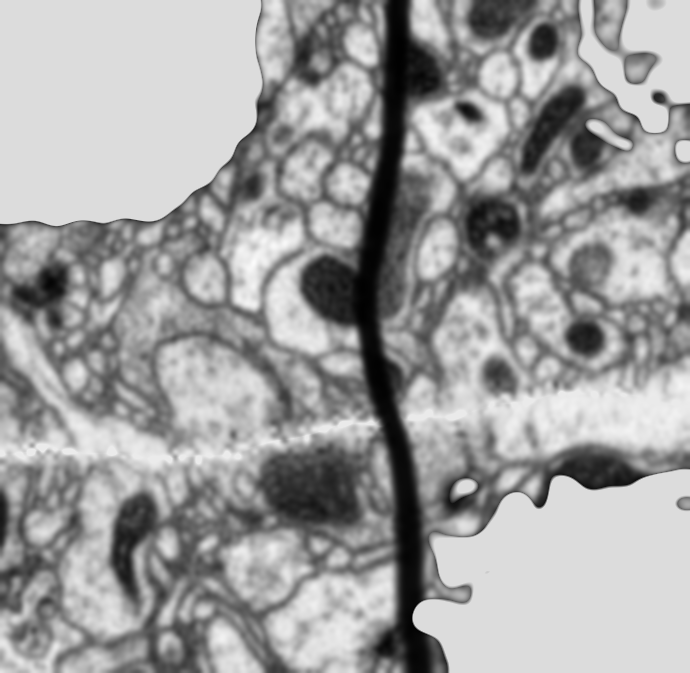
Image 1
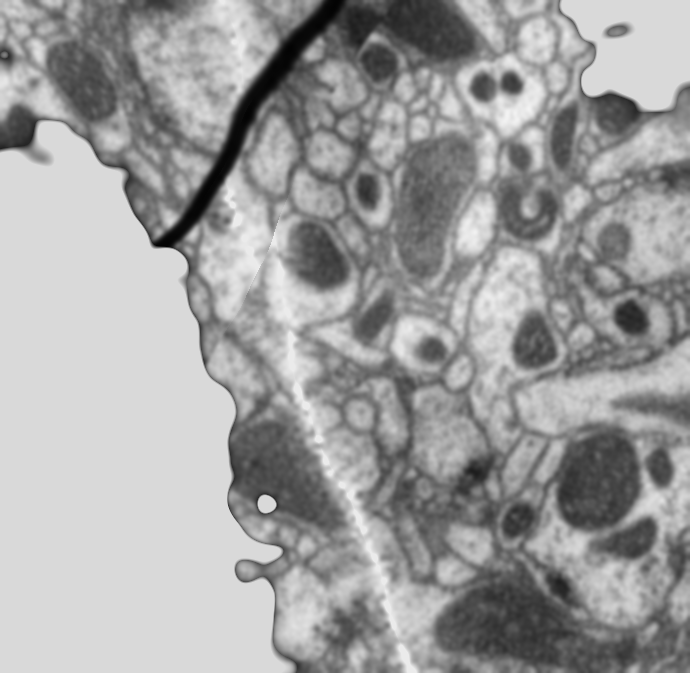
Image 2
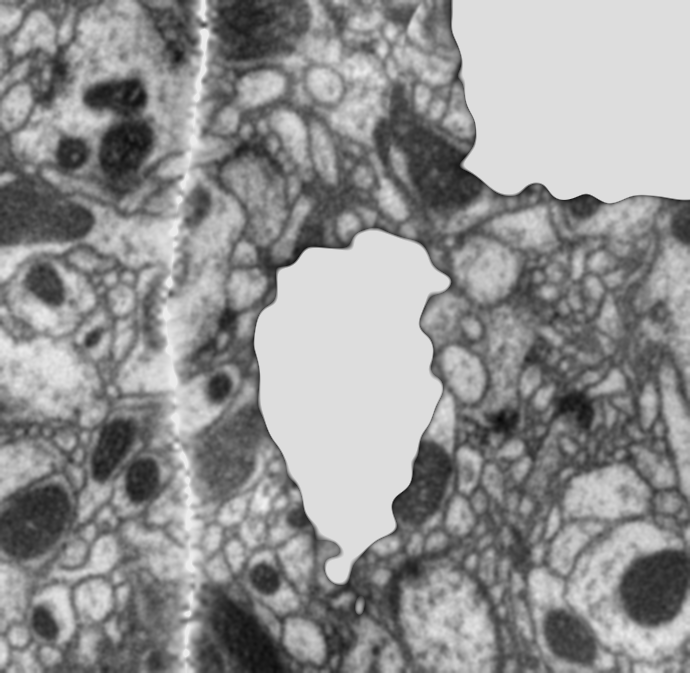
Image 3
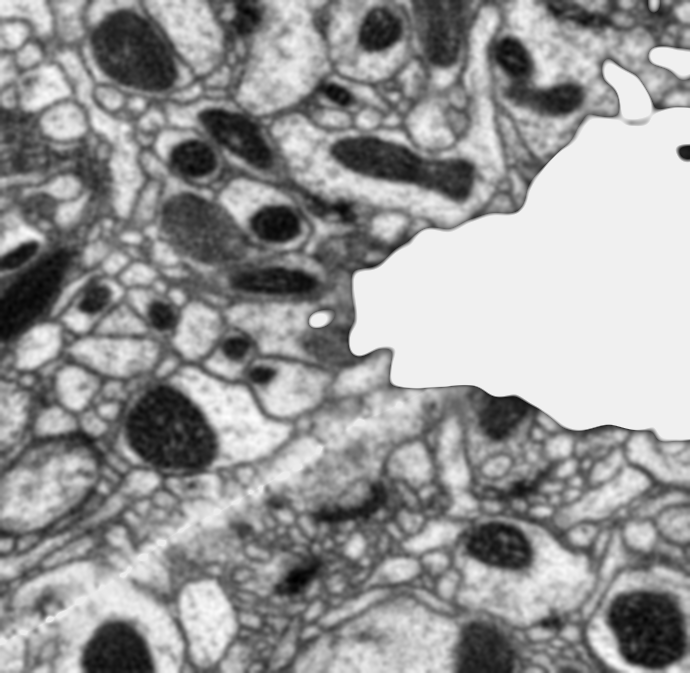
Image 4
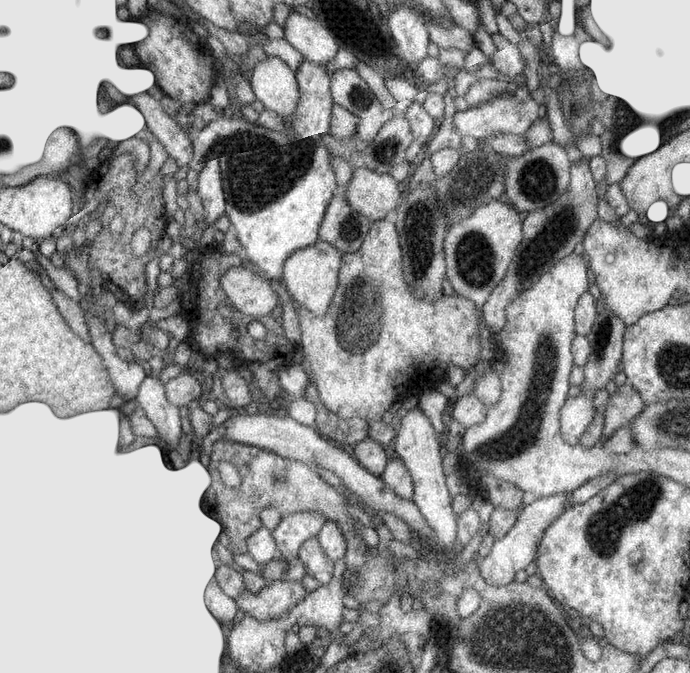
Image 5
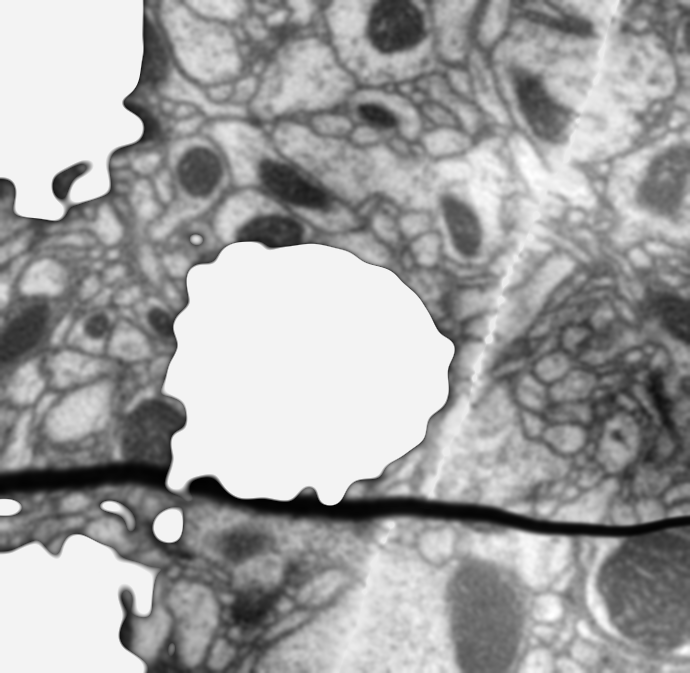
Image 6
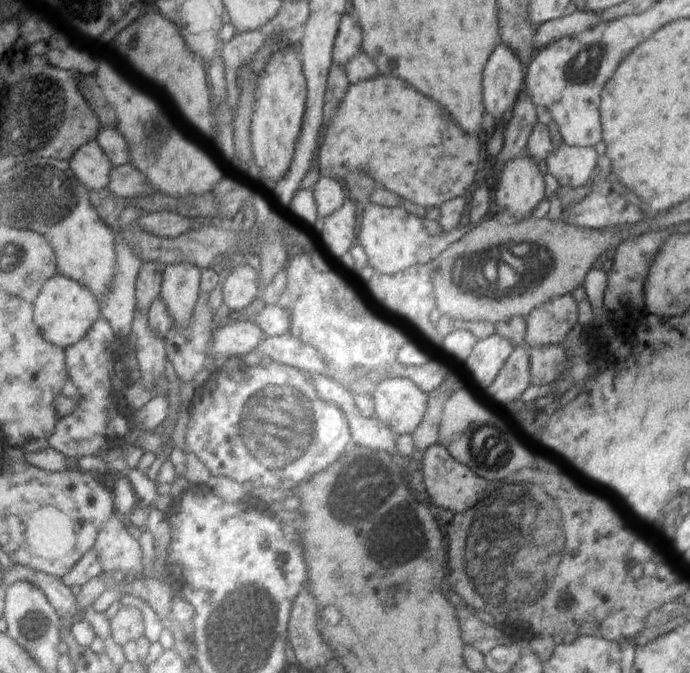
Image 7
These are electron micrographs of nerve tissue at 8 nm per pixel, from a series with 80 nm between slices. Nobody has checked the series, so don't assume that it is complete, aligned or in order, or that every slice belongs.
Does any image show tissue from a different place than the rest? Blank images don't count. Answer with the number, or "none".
7

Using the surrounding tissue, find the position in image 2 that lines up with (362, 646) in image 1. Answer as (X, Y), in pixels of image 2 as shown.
(325, 636)

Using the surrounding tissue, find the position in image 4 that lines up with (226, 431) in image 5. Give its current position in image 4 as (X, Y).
(450, 469)

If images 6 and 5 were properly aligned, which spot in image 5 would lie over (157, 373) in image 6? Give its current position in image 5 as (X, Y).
(345, 147)

